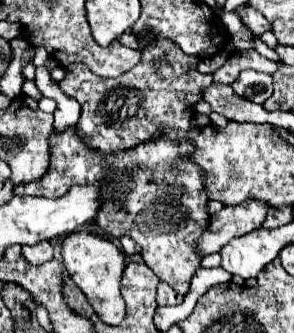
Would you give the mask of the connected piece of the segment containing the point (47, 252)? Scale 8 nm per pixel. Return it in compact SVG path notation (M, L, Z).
M41 241L35 247L23 247L23 257L33 265L47 263L53 257L53 245L49 241Z

